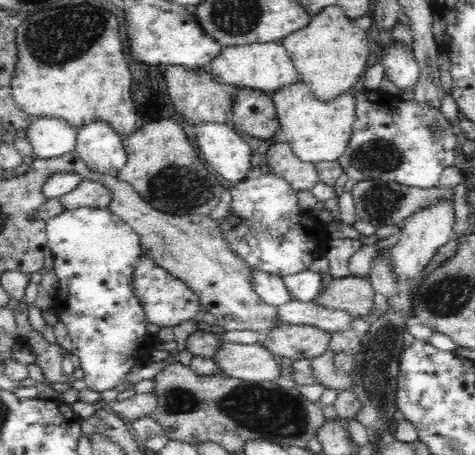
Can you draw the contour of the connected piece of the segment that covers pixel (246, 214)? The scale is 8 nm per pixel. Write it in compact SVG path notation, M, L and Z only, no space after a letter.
M263 173L256 179L243 179L229 186L231 208L218 224L233 251L236 251L254 271L284 278L300 271L324 257L330 238L327 227L313 219L297 204L296 191L283 178Z

